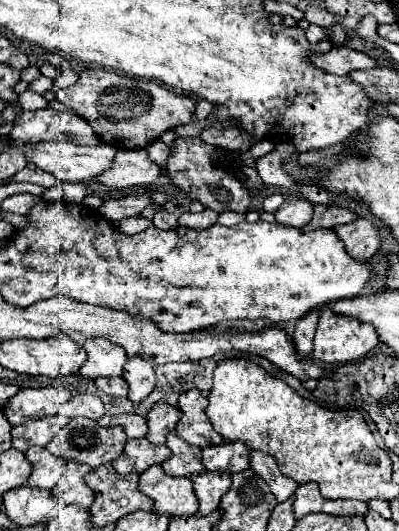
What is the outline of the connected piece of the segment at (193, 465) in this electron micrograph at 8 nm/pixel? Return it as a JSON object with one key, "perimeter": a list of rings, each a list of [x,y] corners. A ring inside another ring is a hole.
{"perimeter":[[[172,431],[168,435],[166,445],[172,451],[172,457],[162,465],[162,469],[172,475],[172,477],[190,477],[194,473],[204,473],[204,465],[202,465],[202,449],[188,445],[186,441],[178,439],[176,433]]]}

